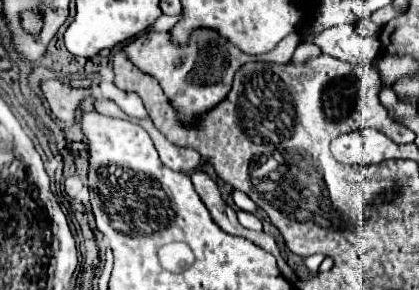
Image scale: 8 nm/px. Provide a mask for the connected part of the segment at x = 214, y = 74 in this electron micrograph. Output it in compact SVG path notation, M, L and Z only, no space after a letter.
M196 28L190 34L190 42L184 44L184 46L172 44L172 34L170 32L146 30L138 38L134 38L124 50L126 50L128 58L132 60L132 64L136 64L142 72L148 72L150 76L154 76L162 84L162 90L166 92L170 102L186 116L186 120L194 120L198 114L210 110L214 104L224 100L226 94L230 92L230 84L232 84L234 72L242 64L250 62L254 58L256 60L264 60L264 62L288 64L292 60L292 54L294 54L294 62L302 62L302 60L308 60L312 56L322 54L320 48L314 46L314 44L302 42L298 46L298 34L296 32L286 36L286 38L282 38L280 44L276 44L274 50L270 50L270 52L266 52L262 56L244 54L242 50L238 50L234 46L224 48L224 44L230 44L230 42L224 40L216 30L210 30L210 28Z

